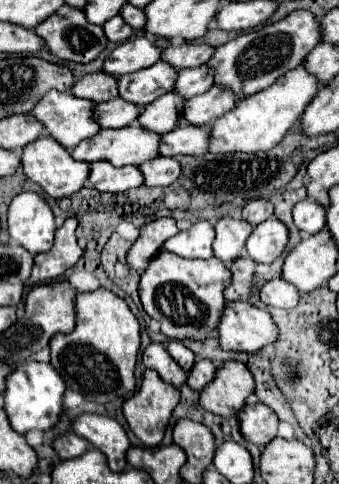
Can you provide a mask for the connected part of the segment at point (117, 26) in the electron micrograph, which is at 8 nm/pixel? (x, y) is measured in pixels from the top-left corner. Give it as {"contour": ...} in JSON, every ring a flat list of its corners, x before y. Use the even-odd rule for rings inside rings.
{"contour":[[121,16,111,18,111,20,103,26,103,30,105,30,107,38,109,38,111,42,117,42,117,44,121,44,121,42,125,42,125,40,129,40,129,38,133,36,133,28,131,28,129,24,125,24]]}

